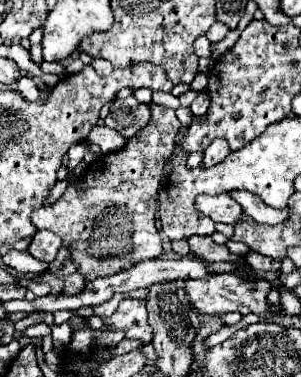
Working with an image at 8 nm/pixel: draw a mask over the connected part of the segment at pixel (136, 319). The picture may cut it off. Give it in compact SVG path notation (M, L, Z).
M123 299L113 315L103 317L103 323L105 331L123 331L125 339L137 339L143 345L153 341L153 333L147 323L145 301Z

